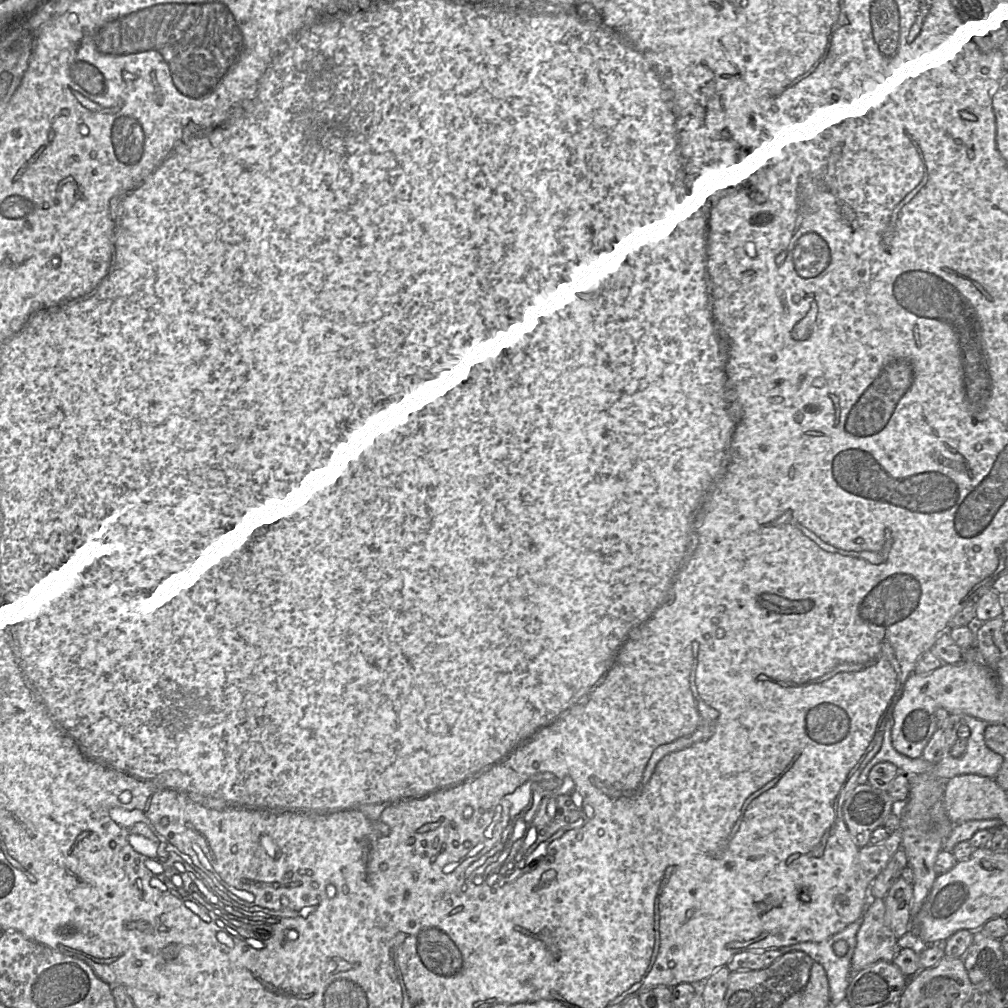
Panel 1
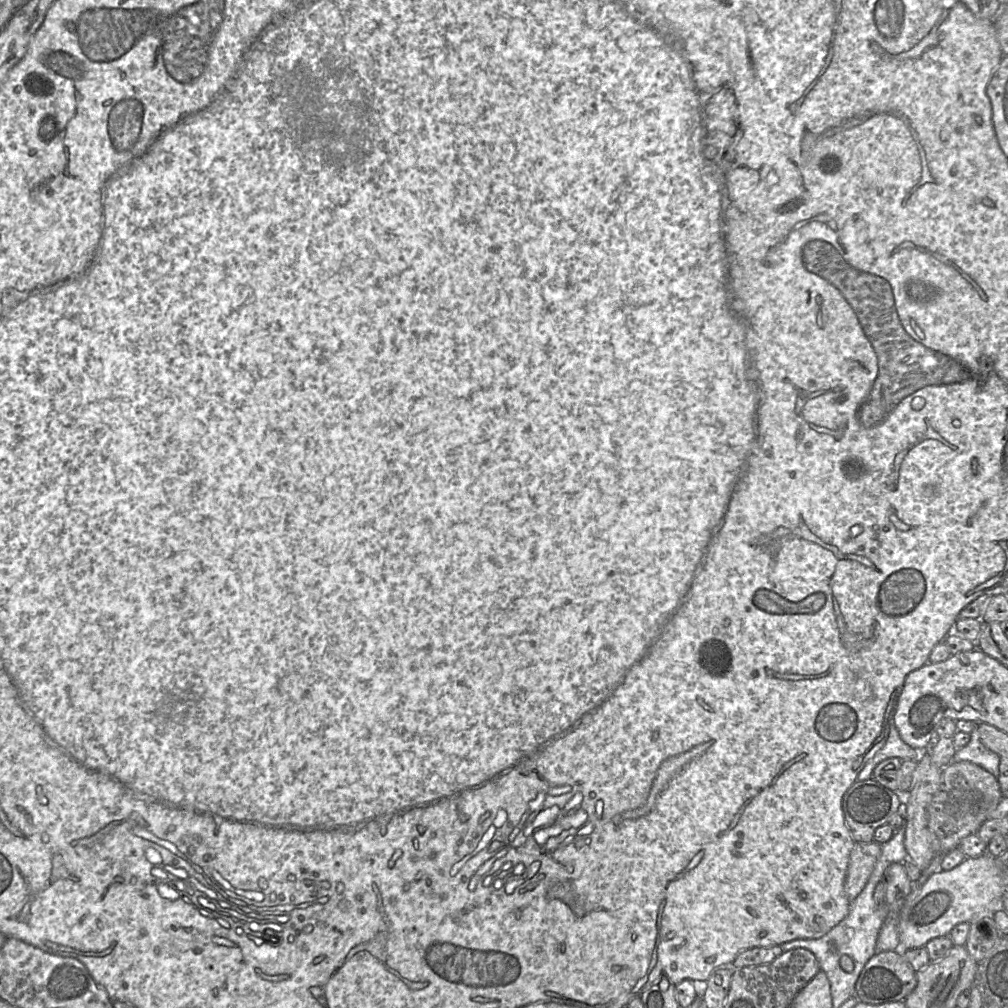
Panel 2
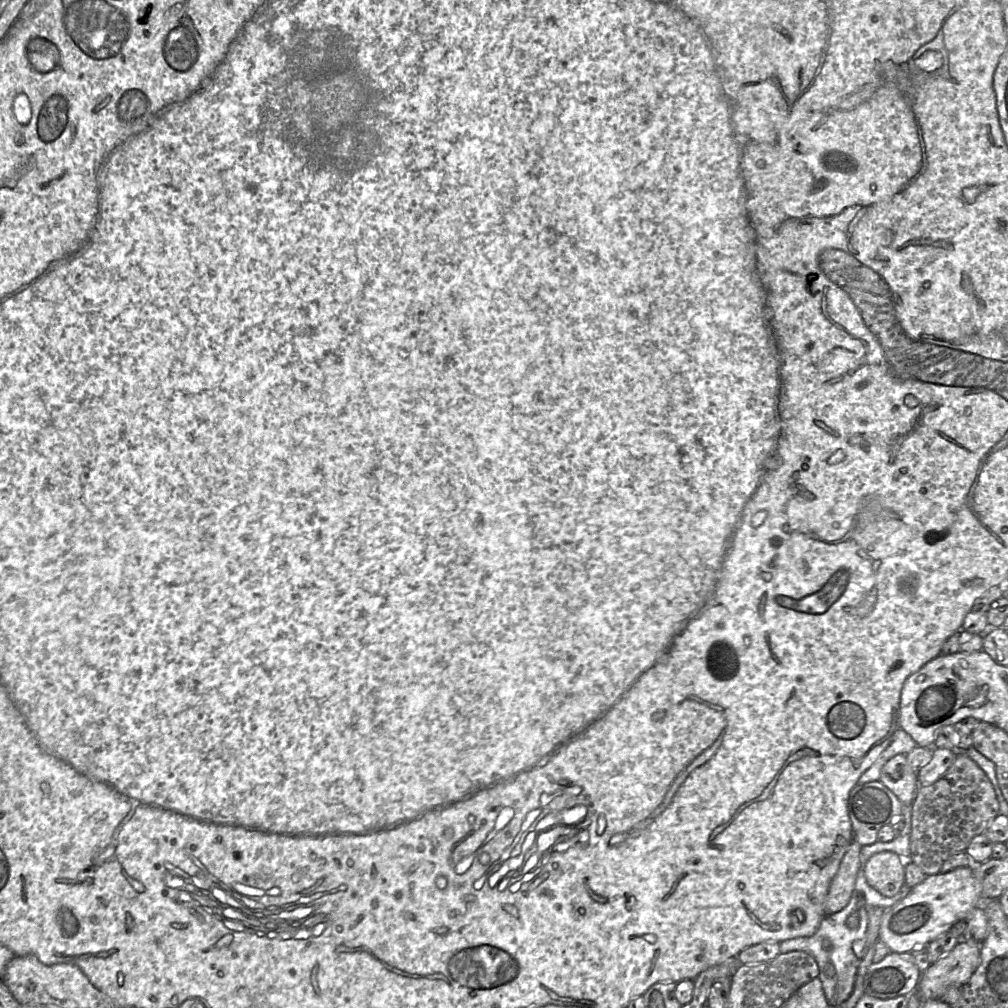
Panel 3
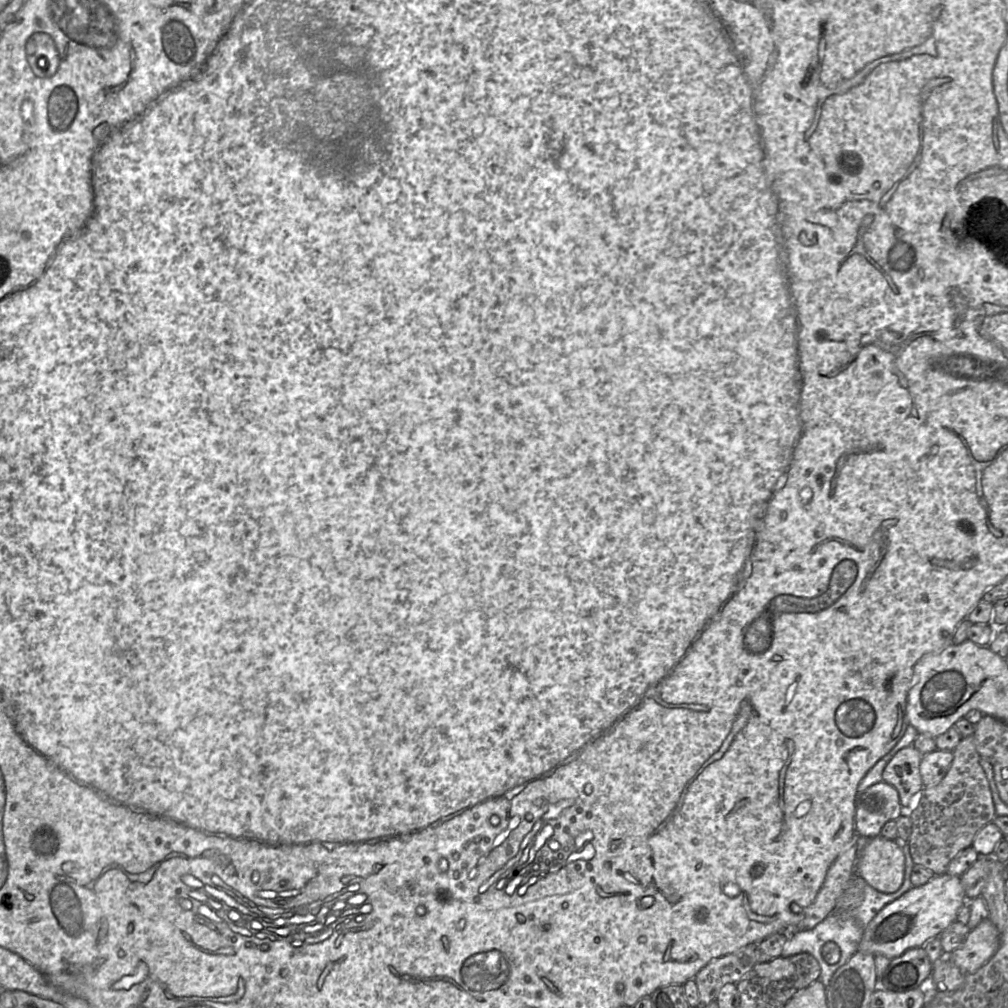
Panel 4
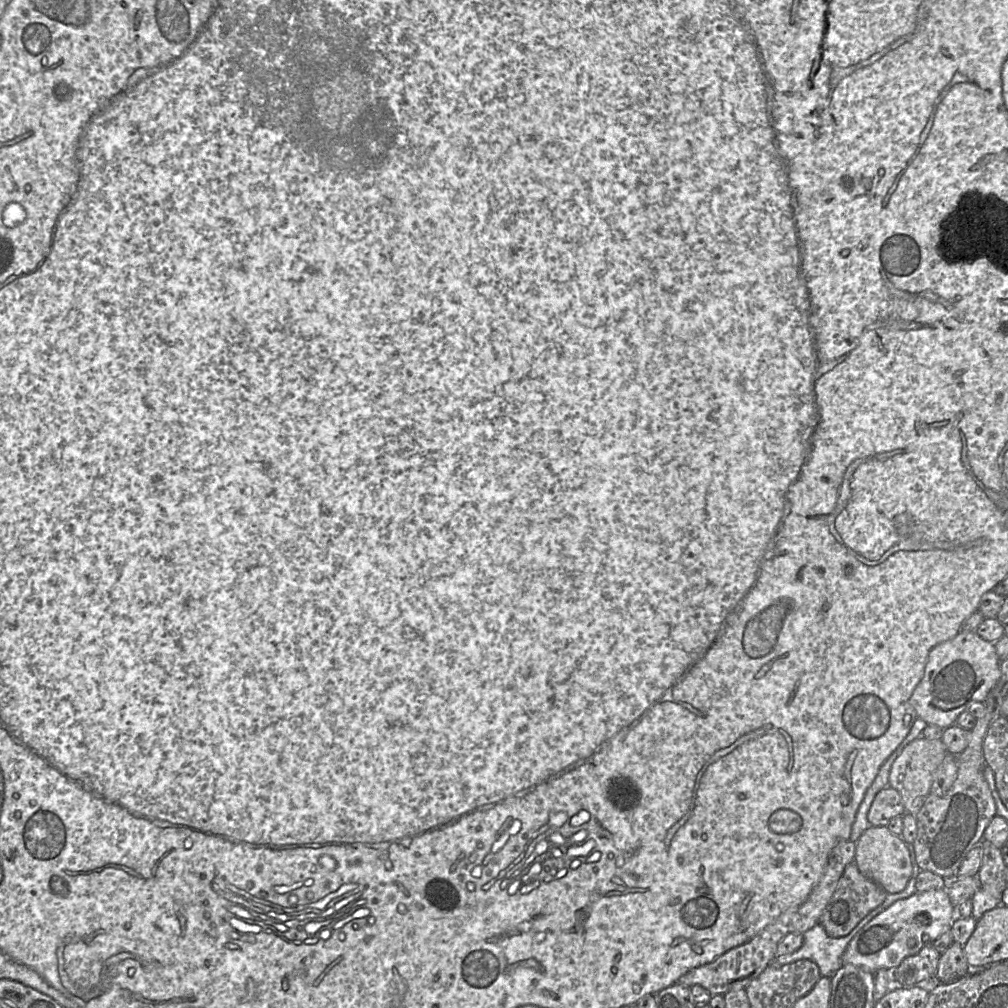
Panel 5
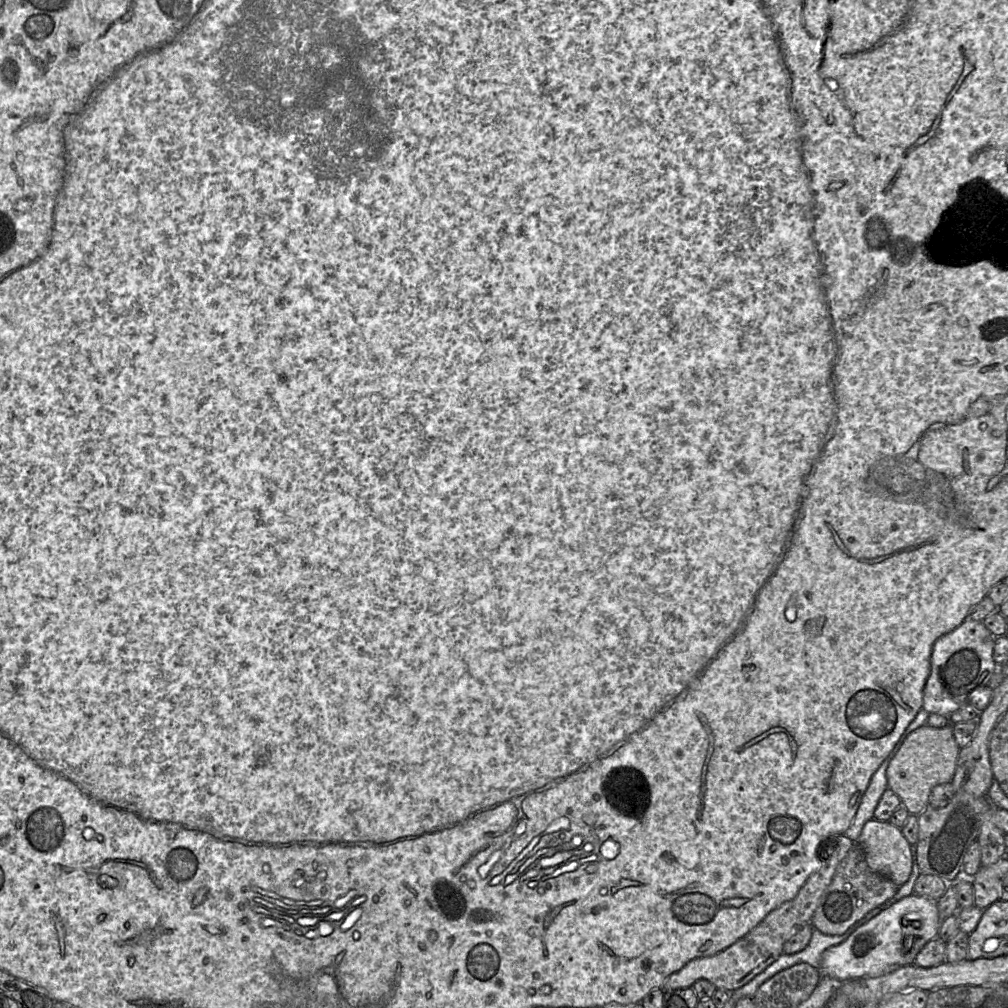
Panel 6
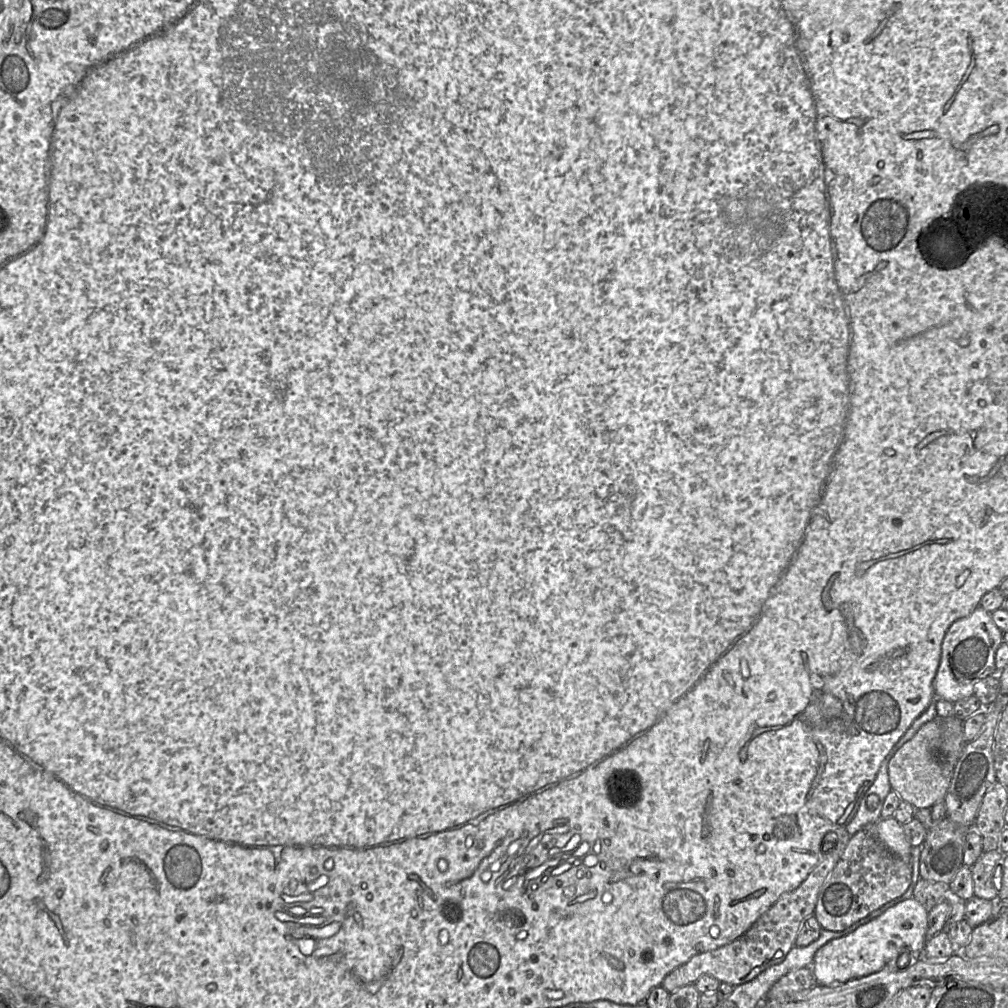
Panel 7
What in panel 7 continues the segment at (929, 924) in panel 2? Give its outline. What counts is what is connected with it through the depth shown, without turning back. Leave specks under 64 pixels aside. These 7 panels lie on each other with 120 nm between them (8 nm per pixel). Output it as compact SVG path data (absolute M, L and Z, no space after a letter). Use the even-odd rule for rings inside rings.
M911 897L889 908L852 933L829 941L816 952L814 962L810 966L817 984L830 986L864 977L880 971L891 961L896 961L899 968L912 966L924 957L928 913L922 904ZM905 949L910 950L910 959L906 966L898 961Z

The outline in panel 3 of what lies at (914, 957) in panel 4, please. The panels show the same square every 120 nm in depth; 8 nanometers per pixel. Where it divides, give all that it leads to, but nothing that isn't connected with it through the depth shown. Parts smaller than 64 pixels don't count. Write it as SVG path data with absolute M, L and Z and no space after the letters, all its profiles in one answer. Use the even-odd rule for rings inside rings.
M912 951L891 952L868 968L864 977L864 994L878 999L891 999L913 993L921 975Z

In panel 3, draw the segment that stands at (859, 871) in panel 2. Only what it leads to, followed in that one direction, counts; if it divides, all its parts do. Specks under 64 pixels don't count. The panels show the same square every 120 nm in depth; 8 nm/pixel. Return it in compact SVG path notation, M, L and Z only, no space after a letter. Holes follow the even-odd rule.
M853 841L841 860L824 902L825 917L842 910L850 901L860 869L861 845Z

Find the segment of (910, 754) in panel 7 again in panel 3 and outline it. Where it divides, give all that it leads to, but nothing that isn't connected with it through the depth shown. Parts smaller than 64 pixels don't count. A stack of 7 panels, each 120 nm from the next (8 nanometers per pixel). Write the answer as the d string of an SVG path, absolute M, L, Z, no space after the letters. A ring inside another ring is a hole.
M898 754L883 765L880 781L894 793L902 805L911 804L920 788L918 773L915 774L908 764L906 754Z

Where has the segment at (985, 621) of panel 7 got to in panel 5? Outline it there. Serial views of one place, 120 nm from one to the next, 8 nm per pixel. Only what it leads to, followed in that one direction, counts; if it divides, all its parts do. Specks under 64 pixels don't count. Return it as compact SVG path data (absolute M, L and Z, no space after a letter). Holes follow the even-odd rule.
M960 631L954 638L936 645L928 654L924 675L914 689L911 704L917 717L928 725L945 729L955 725L957 717L967 711L972 702L984 702L1001 676L1000 659L994 644L982 639L975 631Z

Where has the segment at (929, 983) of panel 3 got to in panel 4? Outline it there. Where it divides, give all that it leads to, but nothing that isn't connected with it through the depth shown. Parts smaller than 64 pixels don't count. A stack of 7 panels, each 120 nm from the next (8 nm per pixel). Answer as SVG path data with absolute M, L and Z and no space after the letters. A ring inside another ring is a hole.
M988 918L971 930L965 942L952 951L949 959L965 974L976 972L999 948L999 931Z

